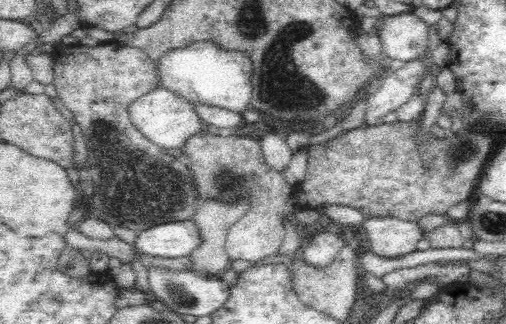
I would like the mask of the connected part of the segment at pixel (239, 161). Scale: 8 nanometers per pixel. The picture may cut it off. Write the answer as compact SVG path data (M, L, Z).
M197 133L187 139L185 163L193 171L197 181L197 191L201 199L219 199L219 201L237 201L241 195L249 195L251 211L231 225L227 233L227 255L229 259L245 259L249 263L259 263L271 255L279 255L279 249L285 239L285 229L281 225L283 217L293 217L295 207L295 187L287 185L279 171L271 169L265 159L257 139L245 135L237 137L233 133Z

